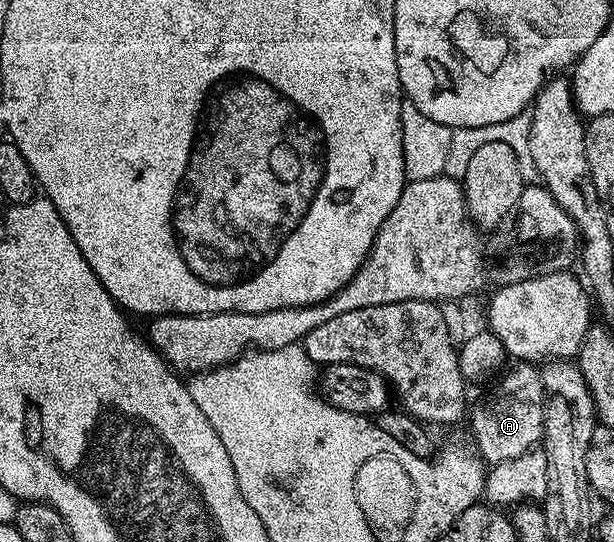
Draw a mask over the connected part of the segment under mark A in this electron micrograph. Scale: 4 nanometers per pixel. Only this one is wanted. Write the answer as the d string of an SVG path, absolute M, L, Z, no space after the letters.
M524 361L513 366L517 367L509 367L474 407L472 404L467 419L467 423L473 426L476 454L489 465L511 461L511 457L534 450L545 434L545 386L541 371L534 364Z

